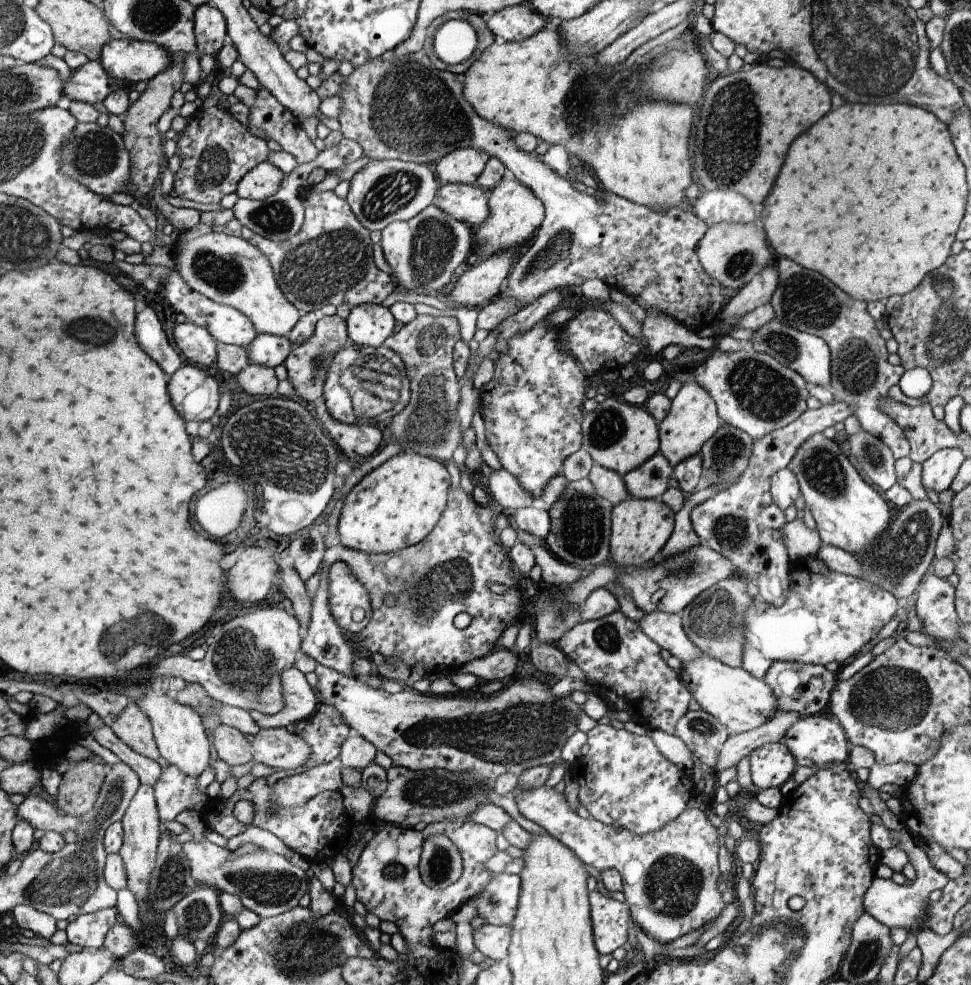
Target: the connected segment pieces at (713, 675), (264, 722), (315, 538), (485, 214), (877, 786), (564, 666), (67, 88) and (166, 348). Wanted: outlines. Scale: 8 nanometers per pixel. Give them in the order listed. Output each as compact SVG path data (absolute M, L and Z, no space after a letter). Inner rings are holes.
M706 653L683 662L680 679L701 709L716 717L730 736L755 729L775 716L776 697L764 679L757 679L743 668L728 666Z
M288 667L281 674L284 694L283 709L273 715L265 715L256 709L251 715L262 729L286 727L295 720L310 717L318 708L318 692L306 681L304 673L296 667Z
M319 525L307 527L308 530L302 530L302 534L288 546L288 554L294 560L293 569L304 582L319 570L328 547Z
M446 183L440 185L433 204L457 221L478 227L490 216L489 202L488 192L480 187Z
M876 762L869 769L870 775L866 784L875 791L880 791L885 784L897 784L899 787L907 785L915 777L917 766L907 762L891 765Z
M533 636L528 654L532 664L542 674L552 674L552 676L560 679L566 676L570 660L558 646L542 645Z
M88 61L77 69L71 69L70 77L64 80L64 95L72 101L82 101L96 104L102 102L117 87L111 76L104 70L102 63L98 61Z
M143 306L136 315L136 340L166 374L172 376L182 366L180 354L168 341L156 312L150 307Z

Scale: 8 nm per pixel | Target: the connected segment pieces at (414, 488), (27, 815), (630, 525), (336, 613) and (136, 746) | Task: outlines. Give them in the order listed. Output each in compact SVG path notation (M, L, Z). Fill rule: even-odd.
M410 451L396 453L366 474L345 496L337 524L338 542L346 548L365 553L391 553L422 542L439 524L447 509L448 488L451 488L454 478L455 474L448 474L446 466L439 460Z
M32 789L25 800L17 806L20 820L25 820L36 830L54 831L76 830L78 816L66 815L40 796L40 789Z
M630 496L614 506L611 512L610 562L620 567L640 567L652 560L668 542L674 526L674 513L659 499L637 499Z
M343 561L329 568L328 584L330 614L343 631L360 633L373 614L368 590Z
M131 700L127 708L116 717L111 729L138 754L161 761L161 758L158 758L159 747L156 748L158 743L155 741L151 719L138 703Z

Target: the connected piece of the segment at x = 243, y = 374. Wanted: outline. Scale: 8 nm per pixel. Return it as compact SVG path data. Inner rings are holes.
M252 363L246 365L235 379L241 390L250 396L272 396L279 386L272 367Z

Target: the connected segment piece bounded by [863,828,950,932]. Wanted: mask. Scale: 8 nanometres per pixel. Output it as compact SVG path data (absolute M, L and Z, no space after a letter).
M906 828L898 832L897 846L907 854L909 863L915 868L917 875L914 882L912 882L911 886L904 886L894 883L892 879L880 880L879 877L875 876L872 884L864 893L864 908L866 913L875 917L878 922L888 928L902 927L908 932L917 932L920 928L926 926L930 892L942 889L950 878L937 868L934 868L924 848L918 844L917 839Z

